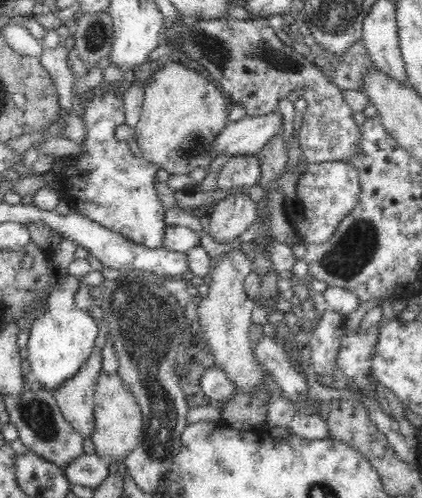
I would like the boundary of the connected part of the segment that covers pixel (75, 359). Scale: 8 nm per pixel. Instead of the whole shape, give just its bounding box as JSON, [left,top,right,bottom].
[26,275,98,390]

